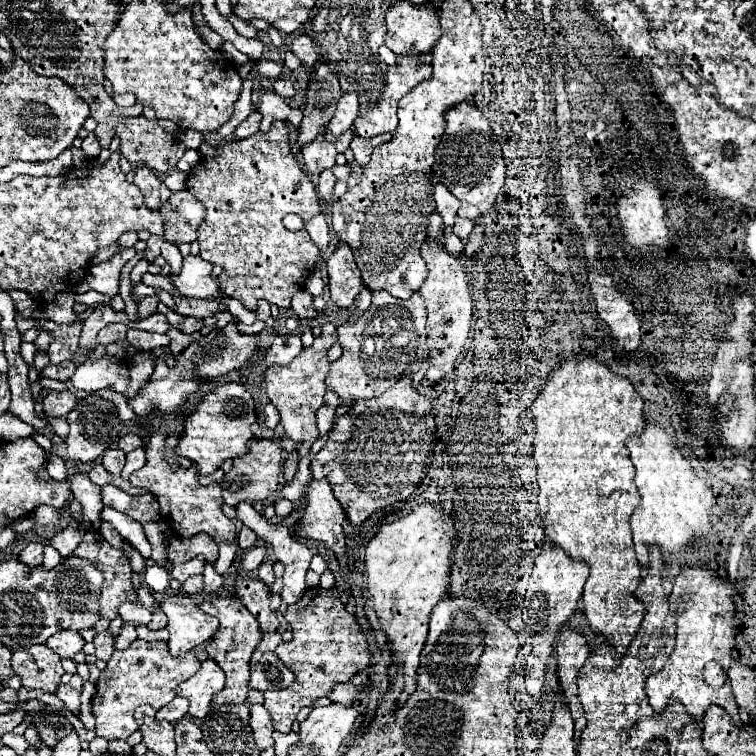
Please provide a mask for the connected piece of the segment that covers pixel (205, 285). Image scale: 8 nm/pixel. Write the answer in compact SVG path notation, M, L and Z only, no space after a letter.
M189 254L183 260L183 270L181 274L177 274L173 280L173 284L177 286L177 290L183 296L189 298L205 298L209 300L211 296L215 296L215 292L219 292L219 284L215 278L211 278L211 264L203 262L201 256L193 256Z

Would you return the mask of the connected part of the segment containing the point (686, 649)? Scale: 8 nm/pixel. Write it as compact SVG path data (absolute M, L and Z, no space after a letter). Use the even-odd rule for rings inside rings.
M691 566L685 568L673 582L673 592L669 596L669 608L675 616L677 624L677 644L673 654L669 656L667 664L647 678L645 692L649 696L649 704L655 708L655 712L663 712L669 700L677 700L687 708L687 714L699 720L703 712L711 706L711 700L723 700L723 708L729 712L735 726L741 726L739 710L735 710L735 698L731 694L729 682L723 684L723 688L711 688L703 680L703 668L707 662L715 660L723 668L727 668L733 660L731 650L735 646L735 624L733 624L733 596L743 590L743 584L733 584L725 578L711 576L709 572Z

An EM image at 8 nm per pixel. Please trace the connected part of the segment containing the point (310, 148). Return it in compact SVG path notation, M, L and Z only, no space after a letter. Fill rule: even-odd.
M319 136L311 144L303 146L301 154L303 154L303 160L305 160L307 172L311 176L319 176L319 172L331 170L335 166L337 150L335 150L335 144L327 142L323 136Z

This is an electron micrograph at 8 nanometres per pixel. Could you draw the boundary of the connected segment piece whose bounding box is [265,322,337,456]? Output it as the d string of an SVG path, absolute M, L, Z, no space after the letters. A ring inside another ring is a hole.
M331 322L323 324L323 332L315 338L315 342L309 348L303 348L303 352L293 358L287 366L277 366L269 368L265 372L265 382L267 382L267 396L275 404L281 416L281 426L285 434L295 442L295 450L299 456L307 456L311 450L311 444L319 438L319 430L315 426L315 412L323 404L323 396L327 392L327 372L329 372L329 358L327 350L329 346L337 340L337 330Z

